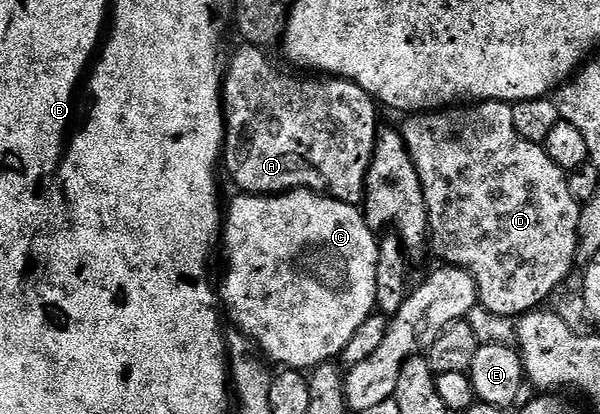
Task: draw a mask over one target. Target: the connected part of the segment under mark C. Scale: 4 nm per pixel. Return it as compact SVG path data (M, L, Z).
M282 191L278 195L240 193L237 196L229 207L227 204L226 218L222 223L222 251L224 247L224 259L228 262L228 268L224 271L224 284L221 287L219 284L218 295L227 318L229 315L236 322L233 324L245 335L250 336L273 364L281 363L279 366L284 369L311 369L319 363L327 363L343 356L346 345L350 345L350 337L354 337L358 325L362 325L362 321L369 319L376 311L376 266L380 244L377 232L364 219L363 210L332 199L328 195L320 195L316 191Z

